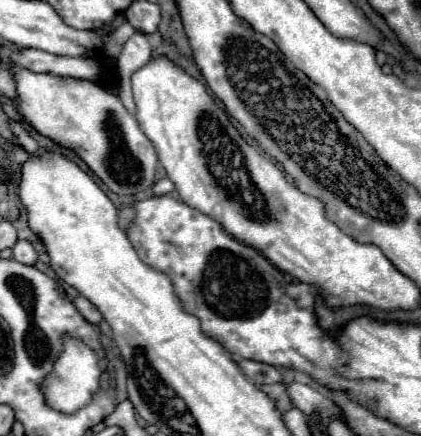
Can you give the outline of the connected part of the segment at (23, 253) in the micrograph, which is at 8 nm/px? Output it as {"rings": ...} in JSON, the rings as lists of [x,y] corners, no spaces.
{"rings":[[[19,239],[13,247],[13,259],[19,263],[25,263],[25,265],[33,265],[37,261],[37,253],[29,241]]]}

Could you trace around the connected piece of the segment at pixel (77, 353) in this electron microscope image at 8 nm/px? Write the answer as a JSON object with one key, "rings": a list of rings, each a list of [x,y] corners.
{"rings":[[[67,339],[65,353],[61,353],[53,373],[47,377],[43,385],[45,399],[49,401],[49,405],[53,405],[63,413],[75,413],[77,409],[85,407],[91,401],[93,393],[99,389],[99,375],[101,375],[101,369],[97,365],[97,355],[83,341]]]}

